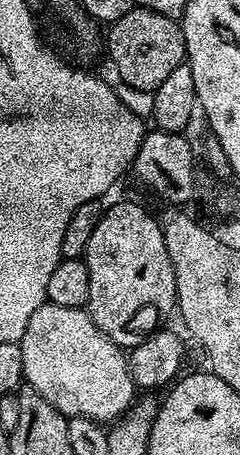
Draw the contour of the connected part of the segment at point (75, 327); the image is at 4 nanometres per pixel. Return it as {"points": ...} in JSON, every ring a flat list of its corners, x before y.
{"points":[[45,302,42,306,38,306,38,310,34,310,34,314,30,314,30,322,26,322,26,334,22,334,18,343,22,350,22,366,24,367,24,379,27,387,33,388,39,396,46,398,46,402,50,402,50,406,54,406,54,410,58,410,64,416,69,418,86,416,91,420,115,422,132,407,137,399,138,389,135,382,132,381,132,375,128,369,128,358,125,349,119,348,113,340,106,338,106,334,102,334,102,330,98,330,98,326,94,326,91,316,84,308,71,308,70,306,58,306]]}

